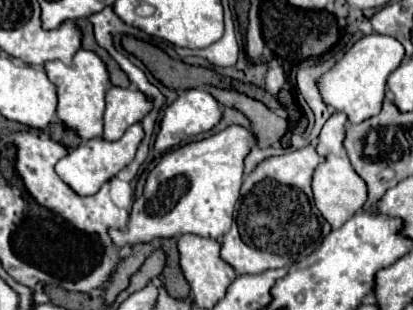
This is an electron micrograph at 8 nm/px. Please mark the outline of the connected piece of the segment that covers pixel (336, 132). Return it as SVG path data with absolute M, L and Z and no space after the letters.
M333 113L329 117L329 121L325 123L325 127L321 129L317 151L325 157L325 161L319 163L319 167L315 169L315 175L313 175L315 205L321 211L321 215L335 229L339 229L339 225L343 225L349 217L359 213L367 201L367 183L355 173L355 169L347 157L347 151L343 149L345 125L347 125L347 117L343 117L343 113Z

